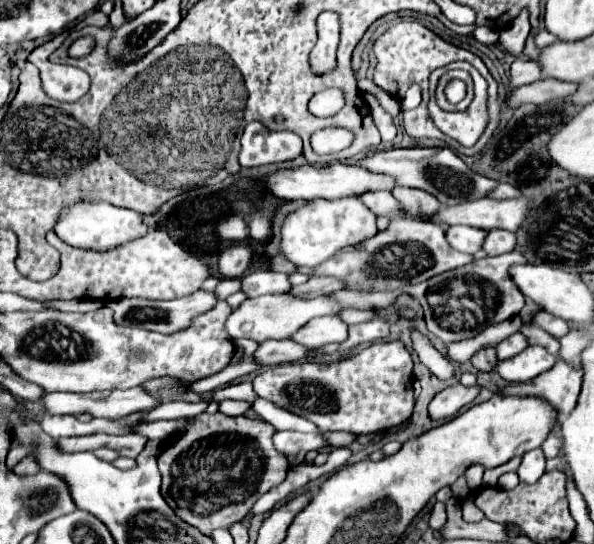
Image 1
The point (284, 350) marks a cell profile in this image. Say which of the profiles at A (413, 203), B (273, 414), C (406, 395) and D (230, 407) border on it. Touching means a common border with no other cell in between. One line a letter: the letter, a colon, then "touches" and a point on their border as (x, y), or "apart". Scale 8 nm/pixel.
A: apart
B: apart
C: touches (283, 364)
D: apart

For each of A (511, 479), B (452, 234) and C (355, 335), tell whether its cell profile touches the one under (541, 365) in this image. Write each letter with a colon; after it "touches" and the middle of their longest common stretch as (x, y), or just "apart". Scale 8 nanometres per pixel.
A: apart
B: apart
C: apart

